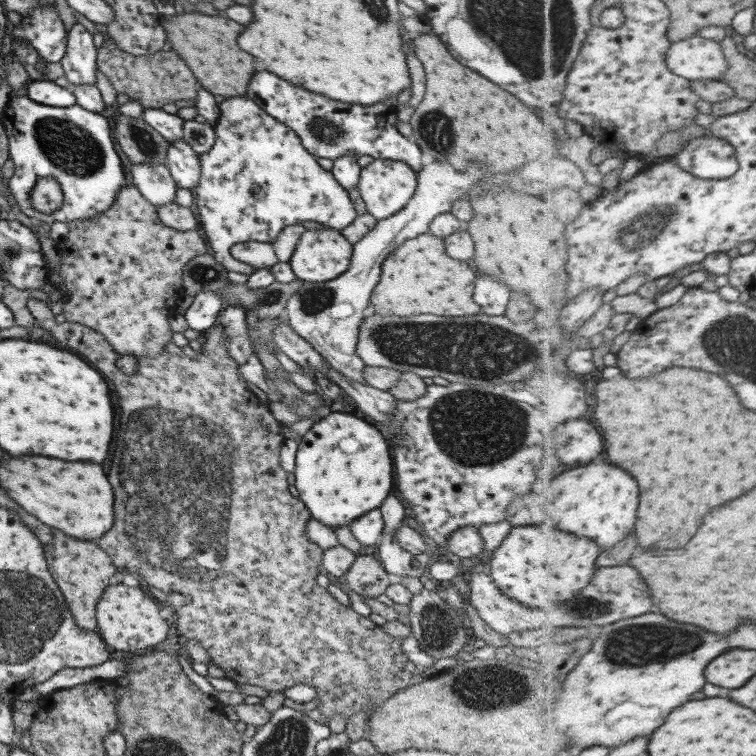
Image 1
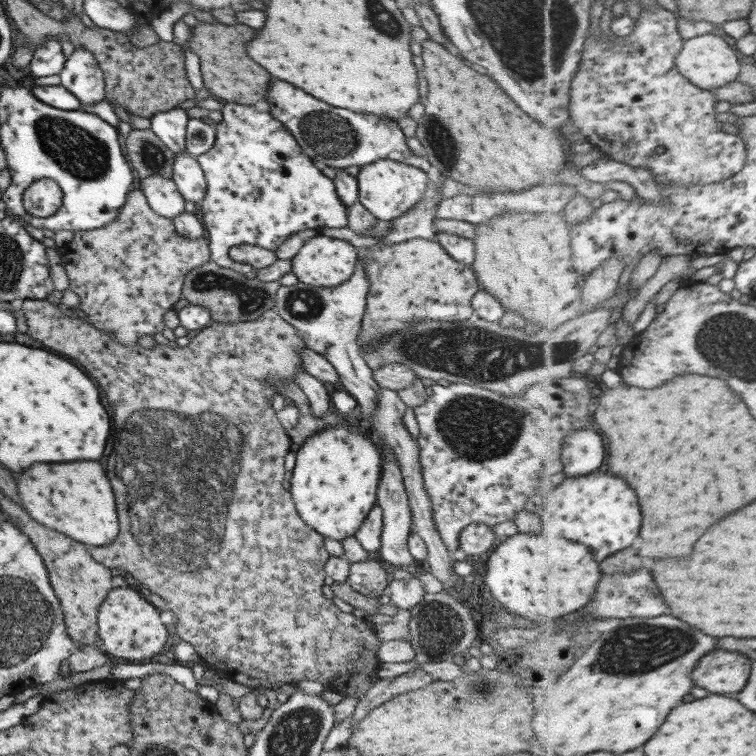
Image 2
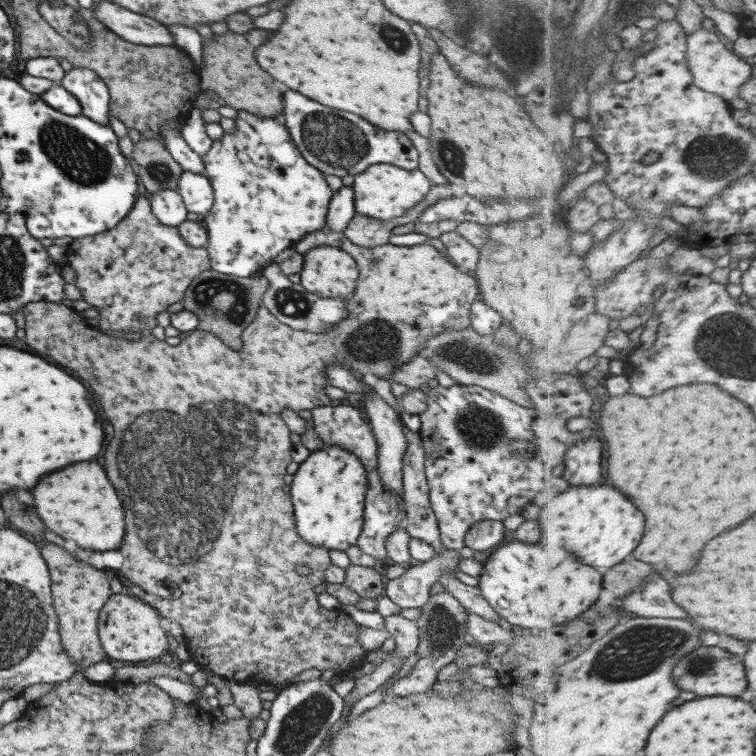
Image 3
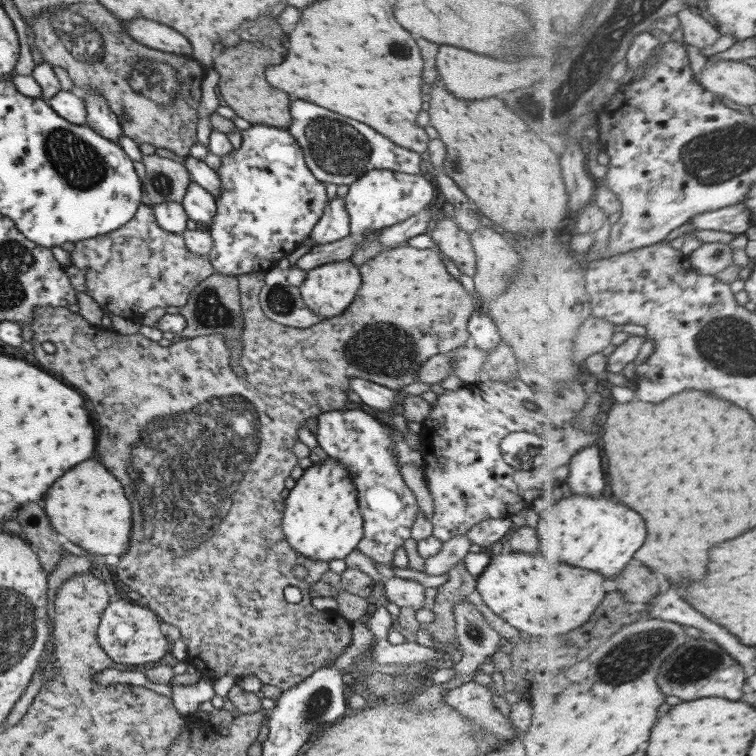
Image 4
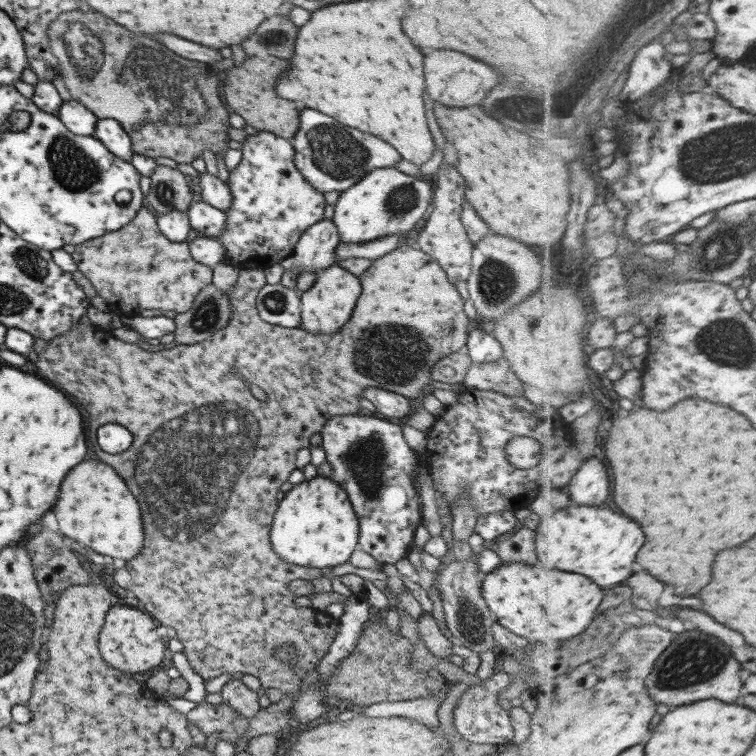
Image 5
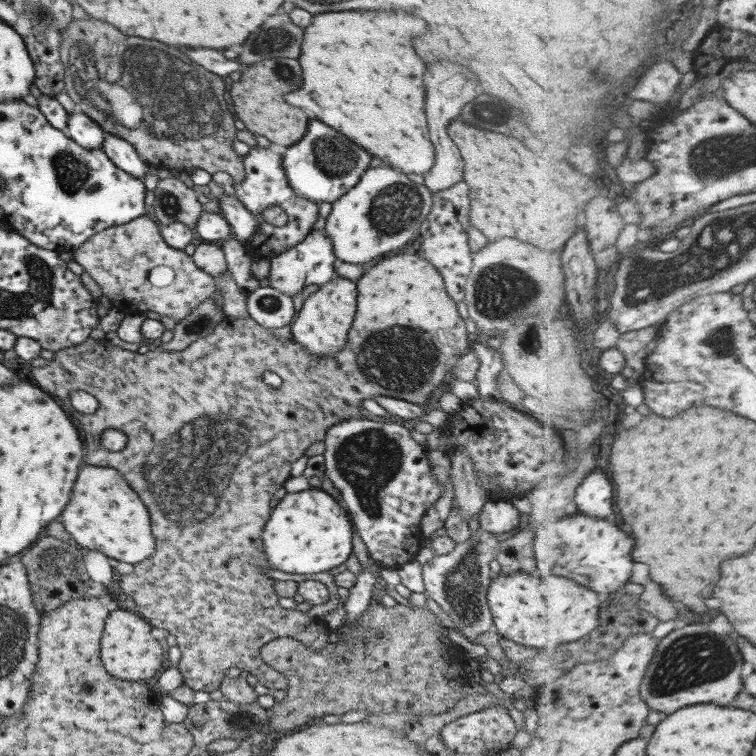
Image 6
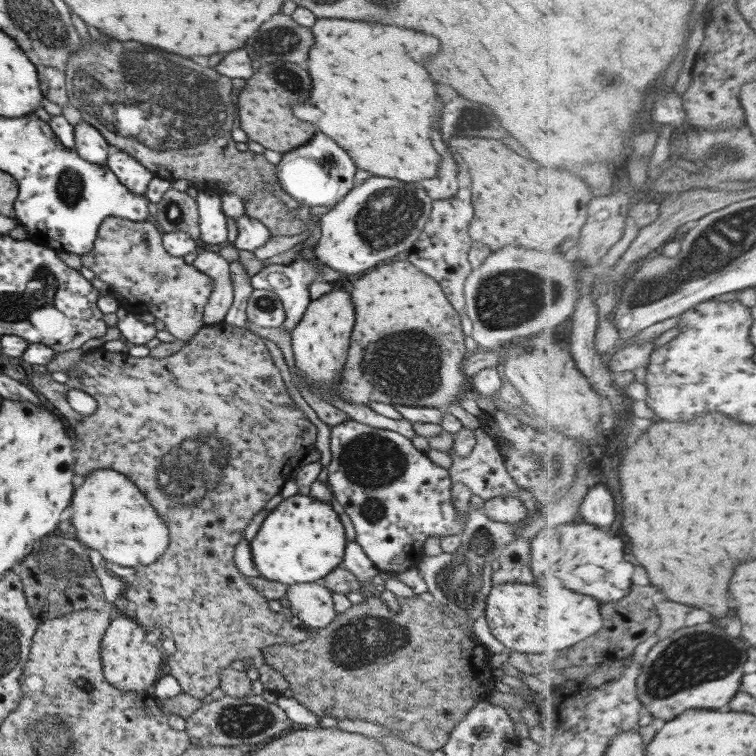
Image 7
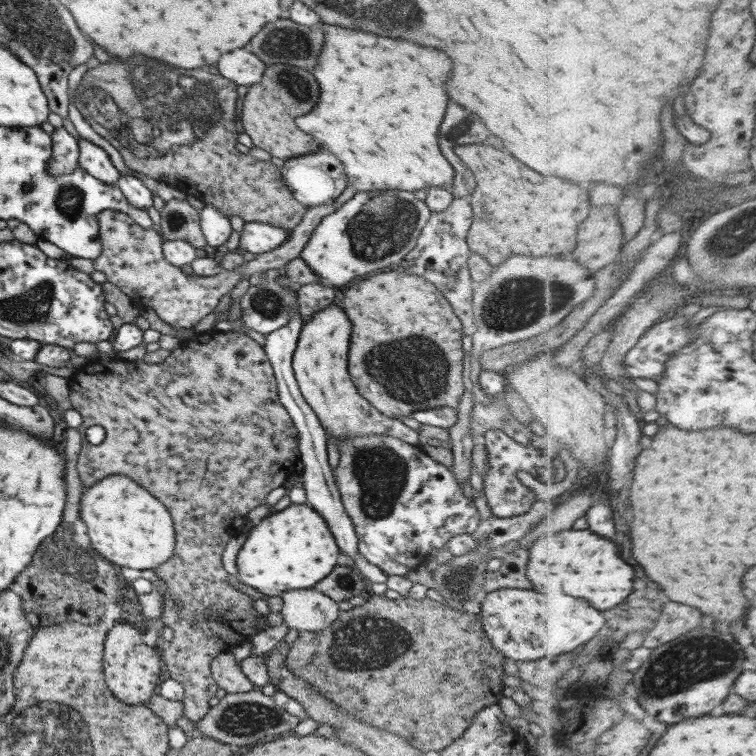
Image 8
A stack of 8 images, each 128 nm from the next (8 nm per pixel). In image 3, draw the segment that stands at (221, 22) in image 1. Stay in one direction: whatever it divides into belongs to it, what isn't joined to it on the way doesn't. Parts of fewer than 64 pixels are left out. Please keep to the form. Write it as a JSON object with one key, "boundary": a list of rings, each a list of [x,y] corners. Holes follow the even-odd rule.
{"boundary":[[[249,30],[249,32],[245,32],[245,34],[235,34],[235,32],[213,34],[213,38],[210,41],[202,40],[200,67],[198,67],[199,83],[201,83],[199,87],[201,87],[202,91],[217,94],[227,106],[235,110],[244,110],[251,114],[279,119],[283,106],[282,92],[277,90],[277,84],[275,84],[273,78],[267,76],[254,59],[255,48],[257,48],[259,44],[263,44],[269,36],[271,36],[269,30]]]}

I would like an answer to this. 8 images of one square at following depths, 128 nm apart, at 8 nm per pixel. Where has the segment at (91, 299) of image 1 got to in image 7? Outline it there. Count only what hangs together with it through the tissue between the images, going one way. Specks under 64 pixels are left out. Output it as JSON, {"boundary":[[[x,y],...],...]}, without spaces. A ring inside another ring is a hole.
{"boundary":[[[109,217],[99,225],[91,250],[80,256],[82,266],[93,272],[94,276],[108,286],[109,295],[118,303],[120,312],[130,312],[132,315],[151,314],[151,318],[159,318],[164,329],[175,339],[187,342],[203,325],[202,312],[212,290],[212,280],[193,265],[186,264],[182,258],[171,256],[160,242],[160,234],[153,224],[133,222],[121,218]],[[159,273],[165,280],[159,284]]]}

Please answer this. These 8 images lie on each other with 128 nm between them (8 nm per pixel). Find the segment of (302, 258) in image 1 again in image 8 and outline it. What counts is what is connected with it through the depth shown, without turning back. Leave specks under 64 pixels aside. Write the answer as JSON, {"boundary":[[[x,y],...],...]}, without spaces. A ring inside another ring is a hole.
{"boundary":[[[332,304],[318,310],[302,324],[292,352],[292,373],[301,396],[316,414],[321,428],[329,430],[338,452],[347,438],[355,436],[389,436],[411,446],[419,445],[422,441],[416,432],[397,418],[381,414],[356,391],[346,371],[349,328],[351,322],[343,310]]]}

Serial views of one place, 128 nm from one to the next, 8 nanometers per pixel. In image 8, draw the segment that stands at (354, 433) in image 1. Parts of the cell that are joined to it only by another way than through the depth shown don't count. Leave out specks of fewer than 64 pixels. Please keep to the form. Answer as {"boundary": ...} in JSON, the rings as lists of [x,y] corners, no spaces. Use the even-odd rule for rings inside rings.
{"boundary":[[[290,504],[280,511],[267,514],[247,532],[247,538],[237,552],[237,579],[267,596],[281,596],[286,590],[311,588],[340,564],[339,549],[320,514],[306,504]]]}

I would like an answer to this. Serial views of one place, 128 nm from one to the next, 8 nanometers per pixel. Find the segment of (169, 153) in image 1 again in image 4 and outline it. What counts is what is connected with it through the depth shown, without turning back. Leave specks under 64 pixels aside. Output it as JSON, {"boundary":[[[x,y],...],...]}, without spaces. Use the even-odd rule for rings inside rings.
{"boundary":[[[190,180],[180,203],[188,220],[208,226],[211,224],[216,204],[214,196],[207,189]]]}

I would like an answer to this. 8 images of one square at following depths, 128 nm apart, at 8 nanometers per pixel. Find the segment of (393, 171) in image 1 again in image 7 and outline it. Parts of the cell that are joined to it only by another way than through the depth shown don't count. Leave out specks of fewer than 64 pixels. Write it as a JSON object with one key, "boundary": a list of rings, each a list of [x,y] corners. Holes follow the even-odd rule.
{"boundary":[[[369,175],[332,205],[319,218],[319,226],[312,240],[313,253],[320,264],[353,279],[357,272],[379,266],[379,262],[409,251],[427,221],[432,198],[414,183],[395,178]]]}

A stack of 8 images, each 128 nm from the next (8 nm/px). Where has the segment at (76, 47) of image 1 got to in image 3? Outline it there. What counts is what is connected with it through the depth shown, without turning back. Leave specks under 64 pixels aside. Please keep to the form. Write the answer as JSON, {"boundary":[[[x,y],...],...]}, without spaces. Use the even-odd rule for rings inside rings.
{"boundary":[[[71,67],[69,72],[64,72],[60,86],[79,101],[81,115],[108,126],[107,88],[91,70],[85,67]]]}

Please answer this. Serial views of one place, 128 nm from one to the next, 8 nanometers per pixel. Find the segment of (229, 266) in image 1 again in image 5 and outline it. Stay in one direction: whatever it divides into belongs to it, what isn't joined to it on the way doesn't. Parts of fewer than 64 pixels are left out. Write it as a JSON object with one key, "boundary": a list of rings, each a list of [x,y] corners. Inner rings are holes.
{"boundary":[[[258,131],[256,134],[247,135],[241,144],[240,161],[228,172],[225,182],[231,195],[230,205],[224,212],[225,226],[215,239],[223,247],[224,255],[221,261],[225,264],[238,270],[263,270],[290,256],[300,234],[323,219],[325,198],[303,178],[300,170],[294,165],[295,151],[290,140],[275,136],[272,132]]]}

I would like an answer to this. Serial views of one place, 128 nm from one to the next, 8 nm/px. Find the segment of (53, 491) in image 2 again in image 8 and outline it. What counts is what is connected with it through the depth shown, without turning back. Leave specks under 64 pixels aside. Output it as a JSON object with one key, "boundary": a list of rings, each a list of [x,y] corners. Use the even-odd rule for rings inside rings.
{"boundary":[[[111,474],[85,488],[79,500],[79,518],[87,528],[91,548],[119,567],[153,570],[173,552],[175,533],[167,510],[129,477]]]}

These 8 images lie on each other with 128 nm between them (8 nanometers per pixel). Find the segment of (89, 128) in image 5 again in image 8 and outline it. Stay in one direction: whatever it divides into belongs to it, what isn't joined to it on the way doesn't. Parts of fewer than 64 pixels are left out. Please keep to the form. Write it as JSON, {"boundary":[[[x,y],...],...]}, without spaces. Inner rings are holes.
{"boundary":[[[82,137],[76,140],[76,144],[78,145],[79,166],[93,178],[108,185],[115,185],[114,182],[120,174],[113,167],[105,151]]]}

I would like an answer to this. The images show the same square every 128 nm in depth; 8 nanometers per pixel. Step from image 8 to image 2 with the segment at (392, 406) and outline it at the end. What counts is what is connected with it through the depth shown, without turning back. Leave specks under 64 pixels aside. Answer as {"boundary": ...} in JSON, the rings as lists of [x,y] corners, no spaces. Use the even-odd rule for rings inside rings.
{"boundary":[[[424,238],[409,239],[389,246],[370,247],[356,250],[357,259],[364,266],[367,280],[369,280],[369,290],[367,290],[367,306],[365,314],[362,316],[360,332],[358,332],[356,343],[362,352],[394,332],[404,330],[408,325],[416,324],[421,320],[432,321],[462,321],[467,320],[474,313],[469,306],[471,296],[477,292],[477,282],[469,266],[459,264],[451,260],[437,240],[425,240]],[[25,299],[22,301],[20,310],[26,318],[27,334],[39,341],[45,348],[49,348],[57,354],[65,354],[67,358],[75,360],[83,368],[83,372],[87,372],[87,376],[93,378],[97,382],[97,386],[101,386],[101,390],[107,394],[109,408],[113,408],[111,420],[117,428],[111,434],[111,448],[107,454],[105,474],[107,474],[107,480],[111,482],[111,488],[115,494],[119,532],[117,532],[117,538],[105,546],[98,546],[93,550],[87,546],[87,554],[107,569],[122,570],[123,574],[127,574],[128,586],[134,591],[150,590],[151,594],[157,594],[166,603],[163,610],[171,610],[171,614],[176,616],[176,627],[172,631],[177,634],[178,640],[193,646],[205,667],[214,669],[233,682],[249,688],[271,689],[281,684],[295,685],[303,679],[317,680],[325,687],[327,684],[335,684],[335,690],[338,690],[337,692],[343,697],[356,694],[356,691],[359,690],[366,691],[374,682],[377,682],[380,679],[377,676],[379,667],[377,648],[380,640],[372,631],[371,624],[365,624],[365,620],[357,618],[351,613],[345,614],[339,611],[331,599],[327,600],[323,597],[321,586],[325,576],[324,566],[329,558],[324,549],[323,538],[313,529],[305,526],[297,514],[289,492],[283,490],[285,454],[292,443],[284,428],[281,427],[276,412],[271,409],[271,396],[276,393],[271,382],[277,384],[276,381],[271,381],[271,378],[273,380],[283,378],[283,380],[294,382],[292,380],[294,374],[304,371],[298,352],[306,346],[298,332],[279,314],[271,310],[265,311],[259,318],[247,322],[210,322],[200,331],[191,333],[189,343],[183,347],[171,348],[167,345],[157,344],[155,347],[144,348],[137,345],[119,345],[111,337],[77,316],[63,316],[55,304],[51,304],[46,299]],[[147,482],[149,482],[149,514],[147,514]],[[141,520],[145,520],[147,528],[131,528],[135,524],[139,526]]]}

